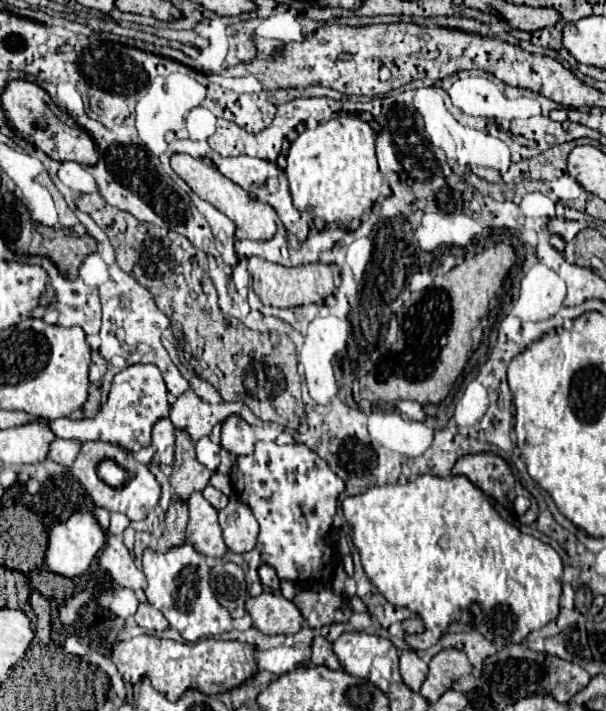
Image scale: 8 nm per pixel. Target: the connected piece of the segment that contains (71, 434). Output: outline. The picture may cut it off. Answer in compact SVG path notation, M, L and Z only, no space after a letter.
M132 365L120 371L114 381L108 395L108 401L102 405L98 415L94 419L46 419L50 421L50 429L54 429L54 435L60 439L74 439L80 443L86 441L110 441L126 447L128 451L136 453L142 447L150 445L152 427L158 419L168 417L170 403L168 403L168 389L164 385L162 373L154 365Z

